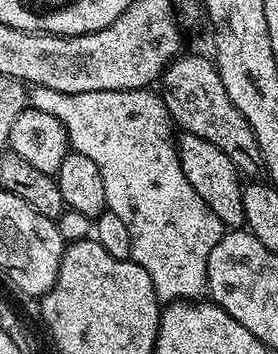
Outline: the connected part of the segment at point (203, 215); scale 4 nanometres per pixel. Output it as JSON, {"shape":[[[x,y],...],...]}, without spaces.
{"shape":[[[42,86],[32,87],[27,94],[27,102],[32,109],[39,112],[47,112],[50,116],[55,116],[55,120],[59,120],[59,124],[63,124],[63,128],[69,137],[70,147],[76,153],[88,156],[99,168],[99,173],[103,175],[103,192],[105,193],[106,207],[115,212],[115,216],[123,219],[123,224],[127,224],[127,232],[131,232],[131,258],[132,261],[138,262],[139,265],[147,272],[147,276],[151,276],[151,284],[157,290],[157,297],[162,303],[180,303],[182,300],[197,300],[206,293],[207,290],[207,256],[211,256],[211,248],[215,248],[215,244],[219,244],[223,233],[223,227],[219,216],[215,216],[215,212],[211,212],[211,208],[207,208],[207,204],[203,204],[203,200],[199,200],[199,192],[195,192],[195,188],[191,188],[191,184],[187,182],[187,177],[183,174],[180,167],[180,158],[177,155],[177,143],[175,141],[175,123],[169,117],[169,110],[165,106],[165,99],[160,93],[154,92],[152,89],[143,90],[108,90],[107,92],[55,92],[51,88],[43,88]]]}

